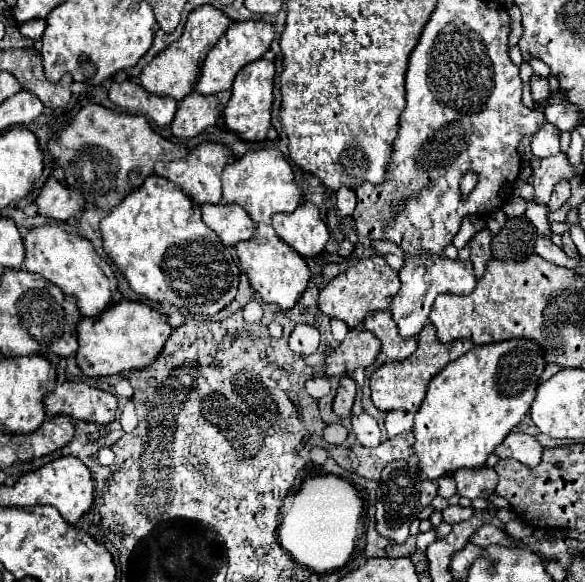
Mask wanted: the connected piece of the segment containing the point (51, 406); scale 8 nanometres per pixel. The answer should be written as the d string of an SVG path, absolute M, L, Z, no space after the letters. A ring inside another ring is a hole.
M79 382L57 384L55 390L45 396L43 402L47 416L65 414L75 420L99 424L113 422L117 412L117 398L113 394Z

